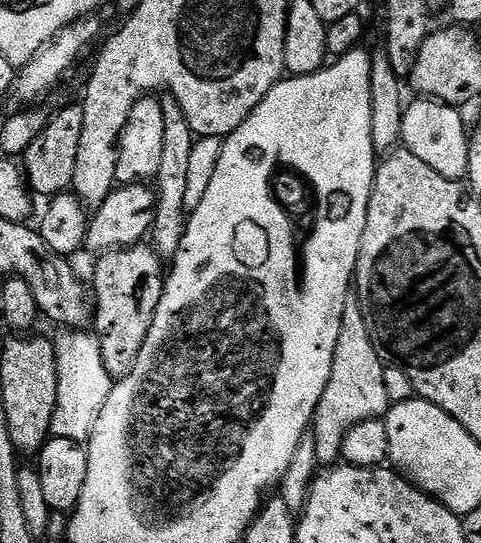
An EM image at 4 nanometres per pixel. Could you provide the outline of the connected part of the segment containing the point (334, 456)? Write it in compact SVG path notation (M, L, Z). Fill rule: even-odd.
M356 301L347 302L344 317L340 321L336 353L332 357L332 373L328 377L328 385L324 385L324 397L320 397L320 405L316 405L312 424L319 464L337 464L346 434L360 425L360 421L382 419L390 410L392 404L388 392L384 390L385 372L386 367L376 353L360 305Z

